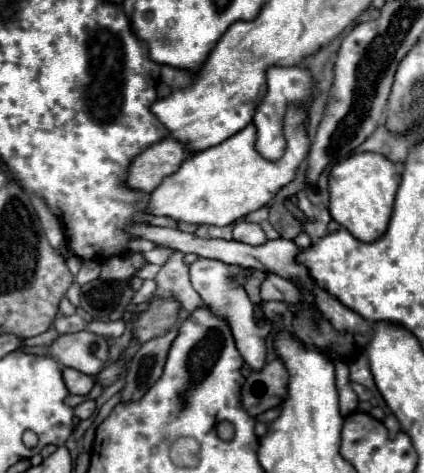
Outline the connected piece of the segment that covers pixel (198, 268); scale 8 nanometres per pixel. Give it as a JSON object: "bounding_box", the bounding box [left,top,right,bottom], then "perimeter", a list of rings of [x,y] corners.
{"bounding_box":[191,259,265,371],"perimeter":[[[199,259],[191,265],[191,283],[195,291],[201,295],[201,299],[211,307],[211,311],[223,319],[229,321],[229,327],[235,337],[235,345],[243,359],[251,365],[251,369],[259,371],[265,365],[265,333],[261,327],[255,325],[253,317],[253,303],[249,301],[243,285],[239,283],[239,277],[235,271],[231,271],[229,265],[215,261],[215,259]]]}

